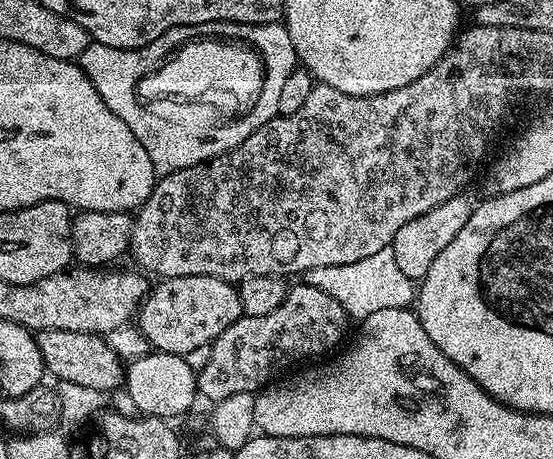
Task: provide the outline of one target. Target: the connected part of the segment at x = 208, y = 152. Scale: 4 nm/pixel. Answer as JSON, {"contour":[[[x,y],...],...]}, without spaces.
{"contour":[[[211,21],[205,25],[174,27],[158,35],[154,43],[141,49],[115,49],[89,43],[86,51],[82,51],[82,55],[78,58],[78,64],[82,72],[90,79],[90,83],[94,83],[94,91],[102,95],[102,103],[106,103],[106,107],[110,107],[110,111],[114,111],[114,115],[118,115],[118,119],[122,119],[122,123],[130,127],[134,139],[138,139],[138,143],[146,147],[146,155],[150,155],[150,163],[154,163],[157,174],[160,175],[182,171],[182,167],[194,167],[198,163],[209,161],[212,157],[229,153],[234,147],[238,147],[238,143],[250,139],[250,135],[258,131],[258,127],[265,125],[271,117],[277,116],[278,98],[280,98],[282,87],[286,83],[286,78],[298,67],[294,43],[290,43],[287,29],[276,25],[239,25],[229,21]]]}

